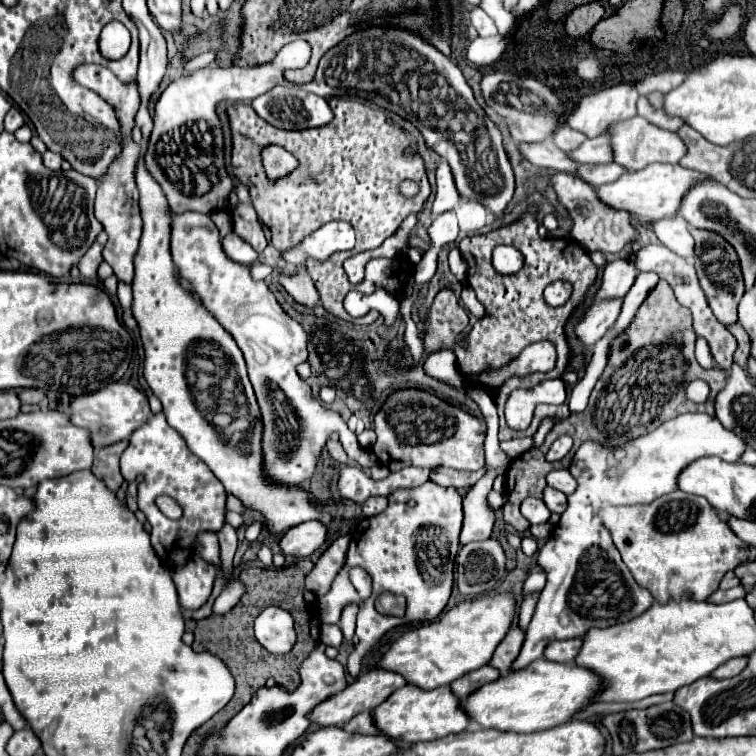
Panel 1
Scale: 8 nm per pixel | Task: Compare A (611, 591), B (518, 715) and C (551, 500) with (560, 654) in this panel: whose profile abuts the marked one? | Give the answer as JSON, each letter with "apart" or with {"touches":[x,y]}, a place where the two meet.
{"A":{"touches":[557,639]},"B":{"touches":[557,662]},"C":"apart"}

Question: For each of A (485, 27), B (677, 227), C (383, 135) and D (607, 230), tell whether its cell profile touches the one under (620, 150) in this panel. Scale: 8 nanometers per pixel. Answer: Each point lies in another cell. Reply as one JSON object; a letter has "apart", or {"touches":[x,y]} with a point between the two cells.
{"A":"apart","B":"apart","C":"apart","D":"apart"}

